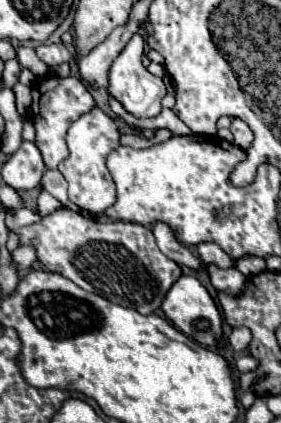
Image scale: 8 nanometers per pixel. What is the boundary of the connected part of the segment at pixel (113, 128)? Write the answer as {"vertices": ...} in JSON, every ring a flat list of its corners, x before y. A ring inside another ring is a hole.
{"vertices":[[92,108,90,112,82,114,66,134,68,144,68,158,60,162,58,170,68,182,68,198,80,208,88,210,96,216,102,216,106,208,110,208,116,202,116,184,106,168,106,158,112,150,120,146,120,130,116,122,100,108]]}

